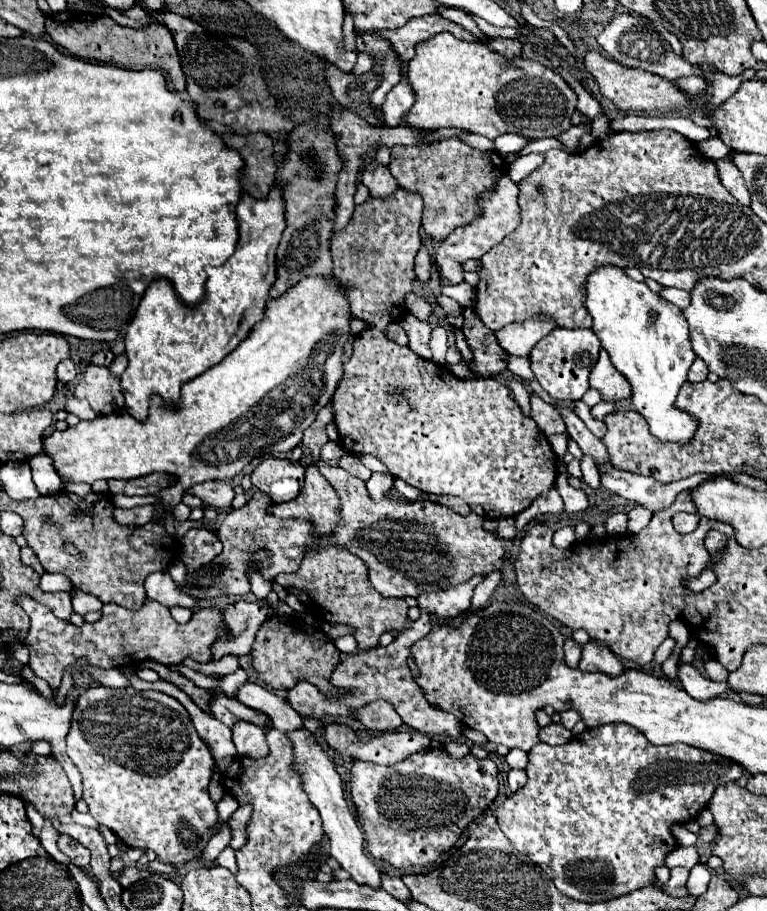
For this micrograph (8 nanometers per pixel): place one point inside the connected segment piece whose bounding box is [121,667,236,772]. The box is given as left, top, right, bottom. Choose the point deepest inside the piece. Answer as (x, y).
(217, 736)

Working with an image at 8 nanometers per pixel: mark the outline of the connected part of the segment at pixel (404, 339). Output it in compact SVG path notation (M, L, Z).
M393 322L388 325L386 329L386 335L389 339L402 346L408 346L409 344L408 336L398 322Z

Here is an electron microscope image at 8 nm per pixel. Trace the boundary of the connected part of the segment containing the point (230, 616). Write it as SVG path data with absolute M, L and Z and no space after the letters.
M234 602L224 608L224 626L228 626L228 638L212 644L210 662L220 660L224 654L250 654L256 630L272 614L268 606L256 602Z

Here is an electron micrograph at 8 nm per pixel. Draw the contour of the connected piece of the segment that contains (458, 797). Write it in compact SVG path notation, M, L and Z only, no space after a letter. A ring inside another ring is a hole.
M424 748L394 766L378 766L374 762L354 760L350 772L350 794L366 834L366 850L376 860L386 862L398 870L426 868L434 864L458 842L462 832L480 814L484 814L488 806L492 806L498 796L498 770L490 758L478 760L468 754L462 760L454 760L448 756L448 752L438 748Z

